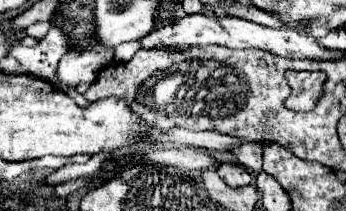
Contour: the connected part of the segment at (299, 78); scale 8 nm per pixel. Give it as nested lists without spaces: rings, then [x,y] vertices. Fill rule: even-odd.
[[[286,71],[286,79],[292,85],[292,97],[286,101],[286,105],[294,111],[308,111],[314,107],[314,101],[320,97],[322,85],[326,81],[326,73],[322,71],[292,71],[292,81],[290,81],[290,71]]]

